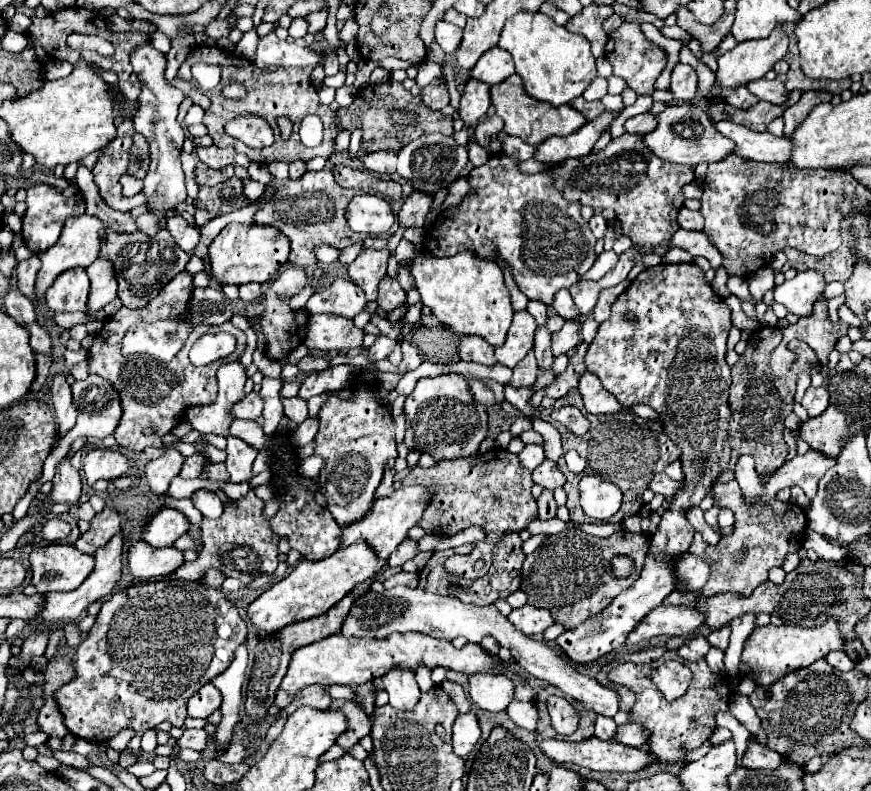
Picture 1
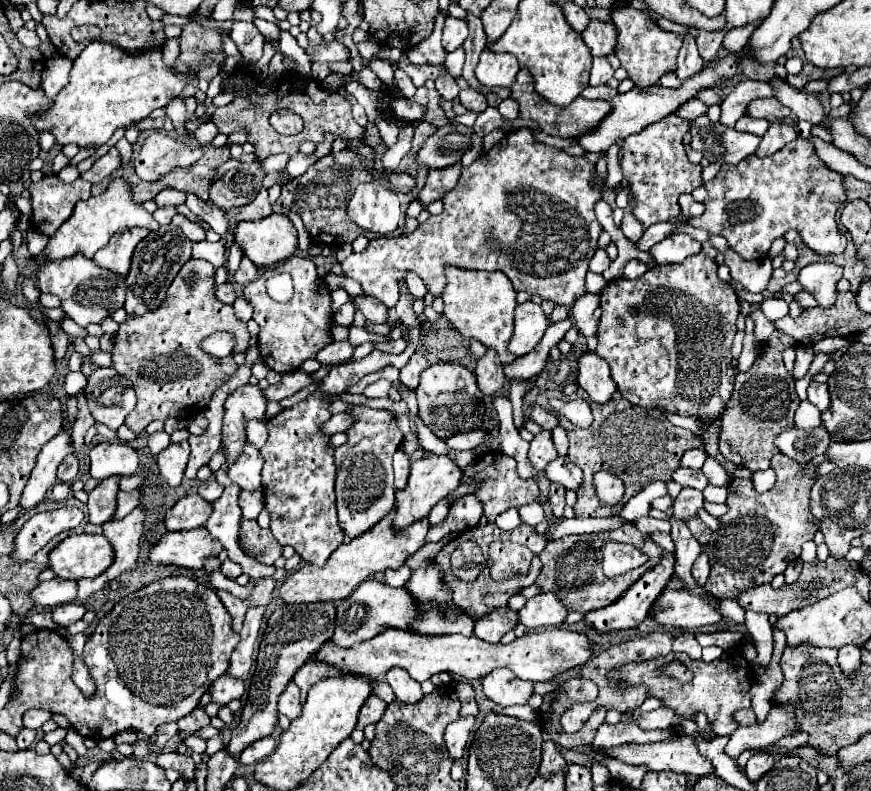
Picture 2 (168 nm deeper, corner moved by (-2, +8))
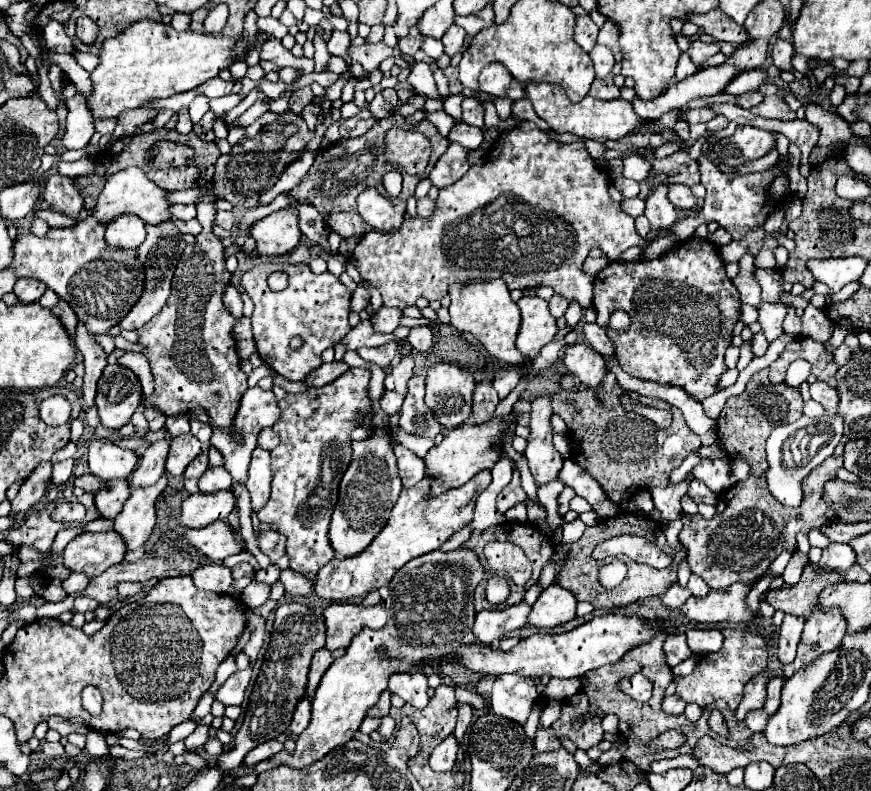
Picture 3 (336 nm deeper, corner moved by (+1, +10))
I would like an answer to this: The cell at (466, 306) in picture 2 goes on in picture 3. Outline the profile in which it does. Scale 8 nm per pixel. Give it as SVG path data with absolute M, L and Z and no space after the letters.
M474 280L468 284L452 284L450 286L450 324L460 332L470 332L474 338L490 352L490 356L498 358L506 364L522 364L524 354L516 348L516 336L520 328L520 308L510 298L510 290L504 280Z

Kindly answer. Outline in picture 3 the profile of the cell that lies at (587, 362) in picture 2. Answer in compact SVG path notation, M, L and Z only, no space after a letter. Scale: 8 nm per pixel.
M588 344L566 346L562 362L570 370L570 374L574 374L580 382L590 384L590 388L596 388L606 374L604 358L598 352L592 352Z

